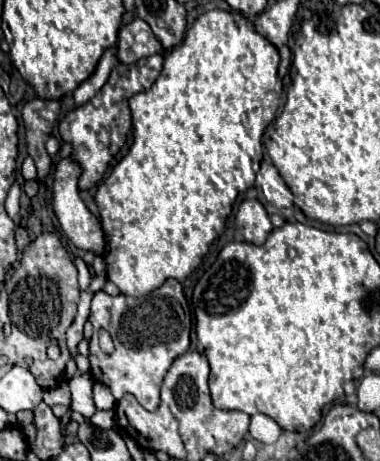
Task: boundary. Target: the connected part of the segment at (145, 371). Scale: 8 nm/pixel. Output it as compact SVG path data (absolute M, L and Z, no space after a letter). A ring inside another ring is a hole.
M168 279L162 287L142 297L110 297L104 291L96 291L92 297L88 321L94 327L88 357L92 365L92 377L106 385L116 399L132 393L144 409L156 411L160 405L160 385L166 371L178 355L186 353L190 345L192 317L180 283L176 279ZM100 327L112 335L116 347L112 355L104 355L98 347Z

